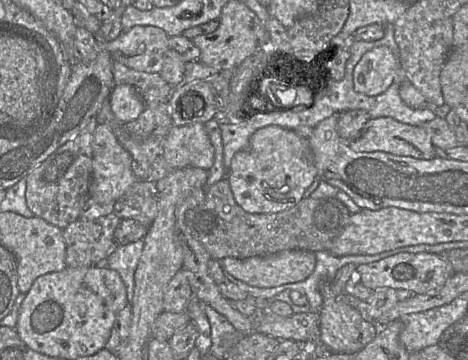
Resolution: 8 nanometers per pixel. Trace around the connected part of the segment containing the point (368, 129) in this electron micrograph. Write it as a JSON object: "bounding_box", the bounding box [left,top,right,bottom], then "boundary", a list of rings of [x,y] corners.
{"bounding_box":[347,117,436,160],"boundary":[[[390,117],[371,118],[347,143],[355,152],[382,151],[426,160],[436,156],[435,147],[424,128]]]}

